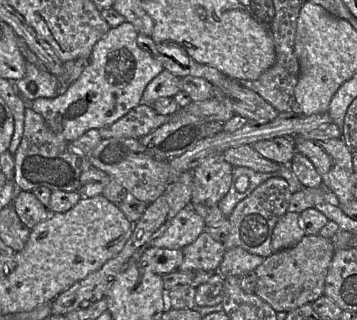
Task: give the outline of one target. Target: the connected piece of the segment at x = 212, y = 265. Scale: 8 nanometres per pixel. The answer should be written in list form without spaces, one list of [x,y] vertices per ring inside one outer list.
[[[205,230],[193,243],[182,249],[183,261],[178,270],[181,272],[204,270],[216,273],[226,251],[225,245],[214,240]]]

